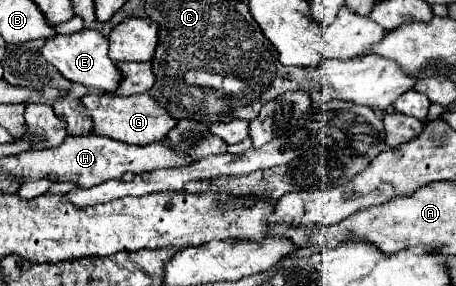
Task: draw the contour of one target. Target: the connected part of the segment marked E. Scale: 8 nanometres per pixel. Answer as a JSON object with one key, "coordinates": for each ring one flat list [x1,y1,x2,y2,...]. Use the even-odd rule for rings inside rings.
{"coordinates":[[83,29,83,31,73,33,73,35,57,35,53,39,47,39,47,43,41,49,43,57,65,79,69,79,73,83,81,83,81,85,91,87,91,89,99,89,99,91,111,93,121,83,121,71,117,69,117,63,113,63,109,59,107,51,109,51,107,37,103,37,99,31,93,31,93,29]]}

